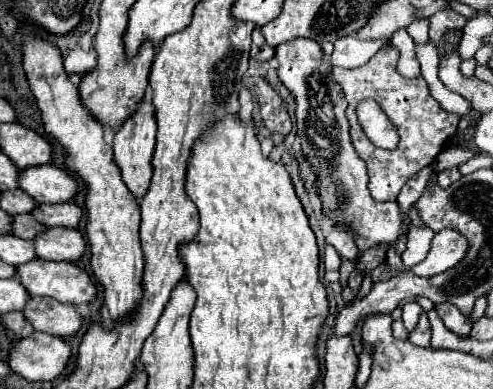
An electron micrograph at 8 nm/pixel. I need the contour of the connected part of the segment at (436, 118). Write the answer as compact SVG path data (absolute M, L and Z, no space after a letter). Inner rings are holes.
M383 46L367 64L359 68L335 68L333 66L333 78L341 84L345 98L349 102L347 106L347 118L351 124L351 140L359 154L359 158L367 164L369 172L369 192L375 200L387 202L397 200L399 190L403 184L413 178L421 168L429 166L435 156L445 148L445 142L455 136L459 116L445 112L435 98L431 98L427 82L423 78L407 80L397 72L397 60L399 52L393 46ZM363 100L375 100L379 102L381 110L387 114L389 122L399 132L399 146L395 150L383 150L375 146L369 136L363 132L359 118L357 118L357 104Z

